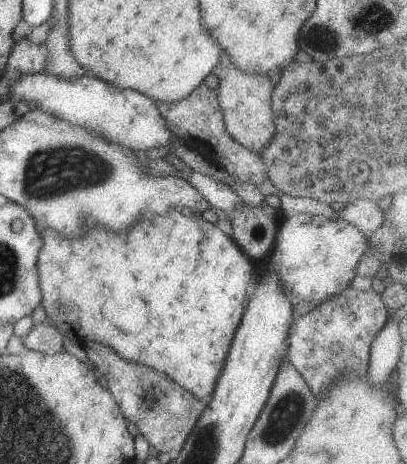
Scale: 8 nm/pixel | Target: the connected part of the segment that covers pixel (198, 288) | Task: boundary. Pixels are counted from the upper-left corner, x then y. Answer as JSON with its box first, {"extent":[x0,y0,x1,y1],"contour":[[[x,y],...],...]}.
{"extent":[37,209,253,401],"contour":[[[170,209],[163,216],[141,216],[139,222],[135,222],[131,228],[121,232],[121,240],[119,240],[119,232],[111,232],[111,230],[103,230],[103,226],[91,226],[85,230],[85,234],[81,238],[69,238],[65,240],[61,234],[57,234],[55,230],[45,230],[40,227],[41,237],[43,238],[43,246],[39,252],[37,260],[37,269],[39,270],[39,281],[42,291],[42,302],[47,315],[47,319],[58,329],[65,338],[74,337],[78,343],[85,340],[93,340],[107,344],[124,360],[145,364],[150,368],[155,368],[159,372],[167,374],[177,385],[185,388],[190,394],[197,399],[208,401],[215,392],[217,380],[225,368],[225,360],[229,356],[229,350],[235,338],[235,332],[239,328],[242,316],[244,314],[245,300],[247,300],[247,286],[251,282],[253,275],[253,260],[238,246],[234,239],[217,228],[215,224],[207,222],[202,217],[185,216],[180,210]]]}

